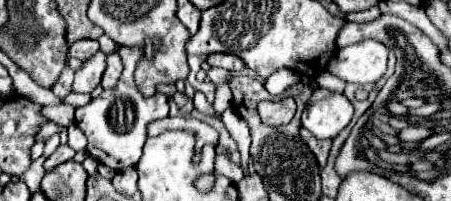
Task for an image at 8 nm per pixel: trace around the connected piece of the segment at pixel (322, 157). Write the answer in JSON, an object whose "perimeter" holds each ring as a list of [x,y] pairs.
{"perimeter":[[[301,129],[301,139],[307,143],[307,147],[313,151],[313,155],[317,157],[319,167],[325,167],[327,157],[329,157],[329,149],[331,149],[331,141],[317,141],[309,131]]]}

